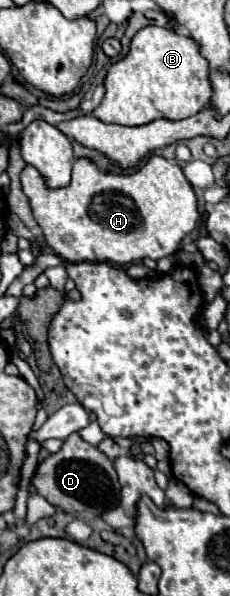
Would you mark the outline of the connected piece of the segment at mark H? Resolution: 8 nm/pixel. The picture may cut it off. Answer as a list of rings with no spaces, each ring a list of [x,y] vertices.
[[[150,156],[150,160],[132,174],[102,172],[90,158],[76,158],[72,180],[64,188],[50,188],[44,176],[34,166],[28,164],[22,170],[22,188],[24,194],[30,198],[32,214],[40,224],[48,246],[64,262],[130,264],[146,256],[158,260],[162,256],[174,254],[180,246],[180,240],[194,230],[200,218],[194,188],[186,180],[180,164],[166,160],[162,156]]]

